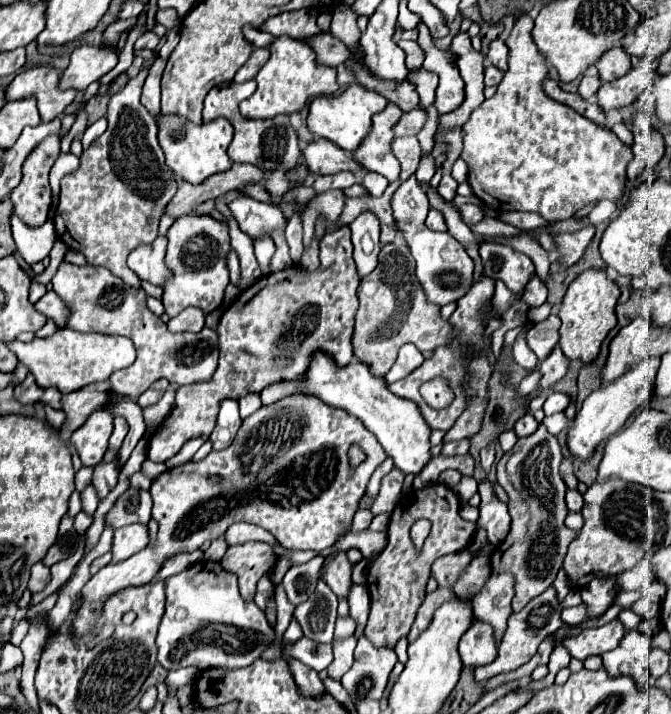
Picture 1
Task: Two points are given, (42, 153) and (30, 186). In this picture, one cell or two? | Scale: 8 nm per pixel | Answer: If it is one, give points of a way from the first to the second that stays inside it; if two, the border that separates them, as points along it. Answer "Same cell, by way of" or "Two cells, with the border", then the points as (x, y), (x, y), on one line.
Same cell, by way of (36, 170)

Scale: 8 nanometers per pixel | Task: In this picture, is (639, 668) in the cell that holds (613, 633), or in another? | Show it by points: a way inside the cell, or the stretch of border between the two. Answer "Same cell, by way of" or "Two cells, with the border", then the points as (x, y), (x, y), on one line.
Two cells, with the border (601, 656), (617, 648), (617, 646), (619, 646), (619, 644), (623, 641), (623, 638), (625, 637), (625, 634), (628, 631)

